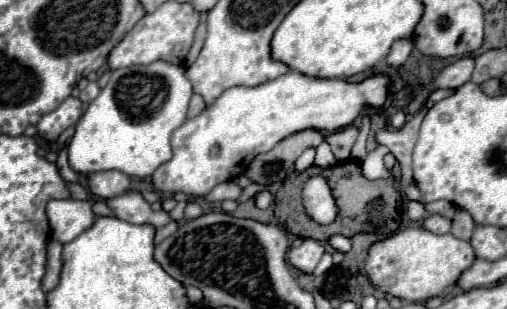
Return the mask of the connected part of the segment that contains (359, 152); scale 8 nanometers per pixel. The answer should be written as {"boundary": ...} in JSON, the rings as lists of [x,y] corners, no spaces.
{"boundary":[[[363,117],[363,127],[359,131],[359,139],[355,141],[353,145],[353,151],[351,151],[351,159],[357,159],[357,161],[363,161],[365,155],[367,155],[367,149],[365,149],[365,143],[367,143],[367,135],[369,135],[369,129],[371,129],[371,123],[369,123],[369,117]]]}

